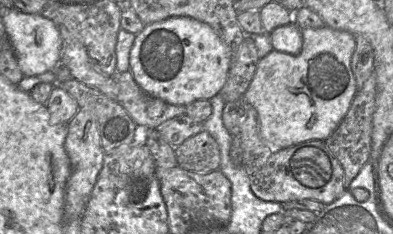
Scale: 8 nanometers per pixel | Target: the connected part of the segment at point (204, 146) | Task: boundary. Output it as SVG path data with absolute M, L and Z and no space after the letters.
M202 131L174 147L178 166L197 173L219 170L221 155L216 140Z

